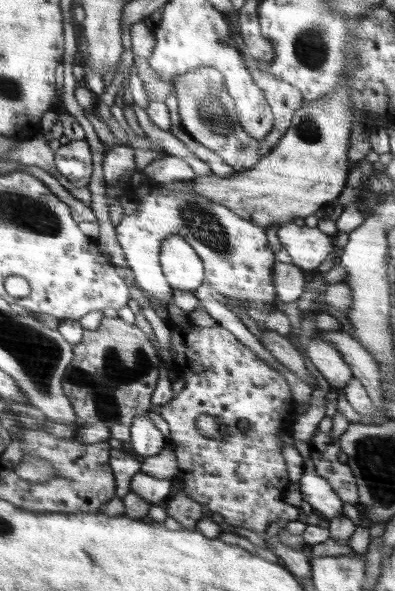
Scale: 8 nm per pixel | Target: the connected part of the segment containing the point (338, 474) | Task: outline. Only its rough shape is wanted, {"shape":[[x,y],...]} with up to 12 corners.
{"shape":[[318,431],[308,442],[318,476],[342,502],[358,504],[352,469],[339,439]]}

